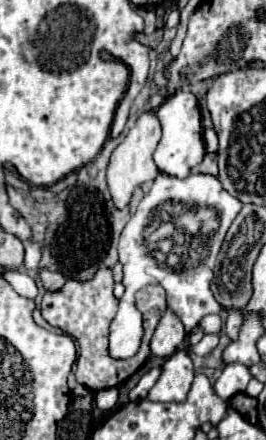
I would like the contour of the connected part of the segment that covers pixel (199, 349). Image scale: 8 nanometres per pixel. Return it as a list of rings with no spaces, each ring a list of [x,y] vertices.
[[[205,334],[197,344],[191,344],[187,350],[189,350],[189,354],[207,356],[217,344],[219,344],[219,336],[215,336],[215,334]]]

